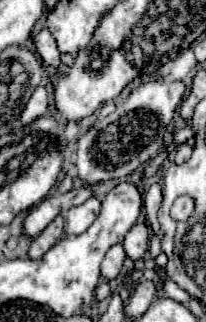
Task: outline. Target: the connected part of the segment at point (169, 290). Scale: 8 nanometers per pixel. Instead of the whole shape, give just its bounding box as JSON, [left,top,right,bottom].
[160,274,188,304]

